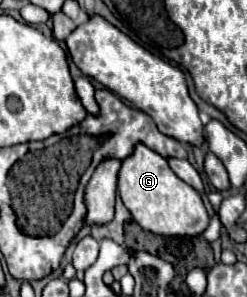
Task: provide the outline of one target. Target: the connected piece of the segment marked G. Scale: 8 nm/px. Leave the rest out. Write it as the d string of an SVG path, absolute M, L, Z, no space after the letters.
M137 146L135 152L123 160L117 190L133 220L143 230L163 236L201 236L209 226L211 218L201 194L173 174L167 160L147 146Z

